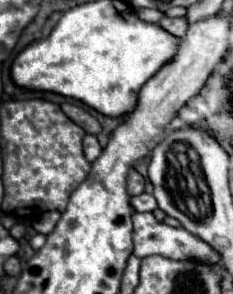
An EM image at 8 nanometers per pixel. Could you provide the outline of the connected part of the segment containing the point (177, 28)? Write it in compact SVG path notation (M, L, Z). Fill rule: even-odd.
M163 18L163 20L157 22L157 26L163 26L163 30L167 30L169 34L175 34L177 38L183 38L183 34L187 32L187 22L185 22L185 18L175 18L175 20Z

